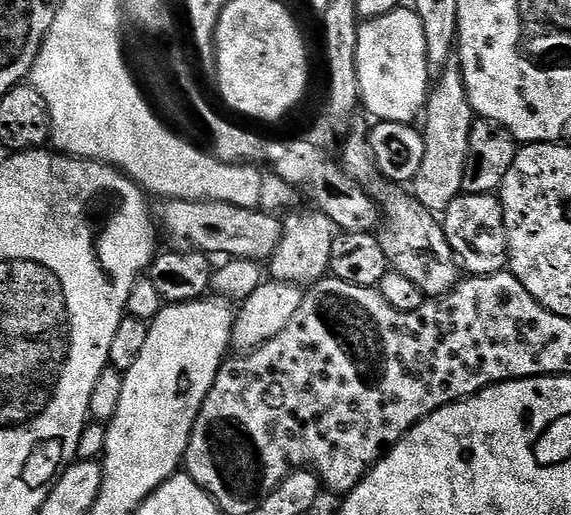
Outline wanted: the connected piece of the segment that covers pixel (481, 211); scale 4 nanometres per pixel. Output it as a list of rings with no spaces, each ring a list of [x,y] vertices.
[[[463,192],[441,214],[445,238],[448,239],[451,252],[464,273],[471,276],[492,276],[508,267],[507,231],[503,203],[498,195],[469,194]]]

